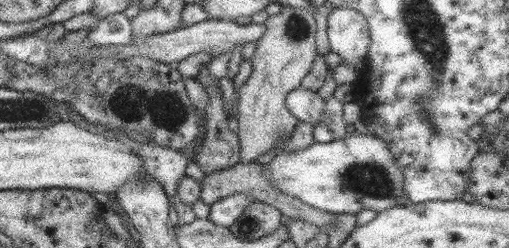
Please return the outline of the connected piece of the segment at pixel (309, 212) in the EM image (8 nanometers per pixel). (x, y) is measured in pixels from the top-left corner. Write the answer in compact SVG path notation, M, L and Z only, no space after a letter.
M238 162L230 168L225 168L224 170L219 170L218 172L210 173L208 176L205 176L202 181L199 198L204 204L211 206L215 202L222 200L222 198L238 194L251 196L256 201L263 202L264 204L272 206L272 208L278 209L283 214L284 218L300 219L305 223L320 227L322 230L329 231L337 221L335 220L334 214L318 210L313 206L308 206L301 200L286 194L283 190L278 190L263 171L263 165L257 162L248 164Z

